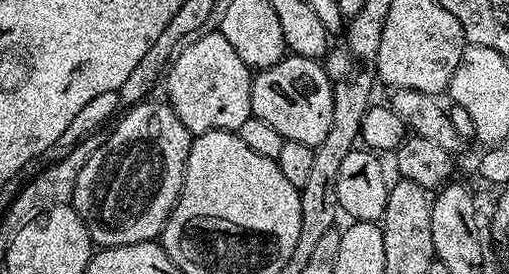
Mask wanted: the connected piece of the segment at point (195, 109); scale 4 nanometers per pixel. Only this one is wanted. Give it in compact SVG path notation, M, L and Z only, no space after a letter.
M220 31L208 32L190 39L176 53L175 59L167 68L167 80L169 76L167 103L179 118L179 122L183 122L183 126L191 134L214 130L236 130L239 126L243 126L243 122L247 122L249 116L253 115L251 110L253 76L250 68L243 62L243 58L239 58L239 54L235 54L231 42L227 42L227 38L223 38Z

